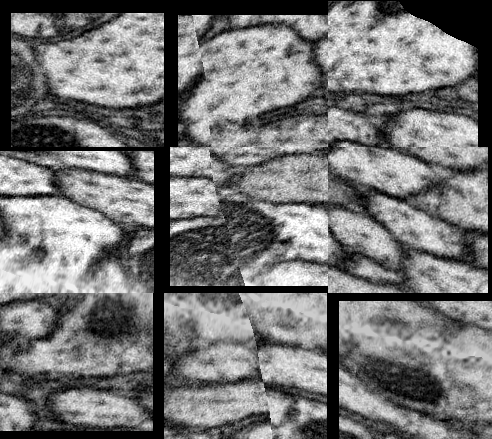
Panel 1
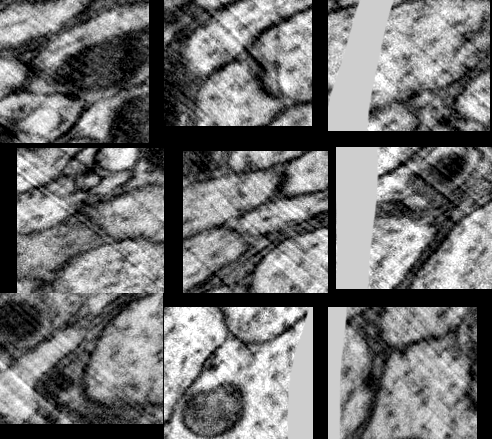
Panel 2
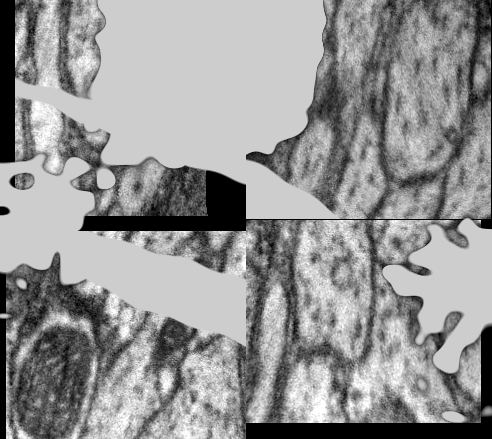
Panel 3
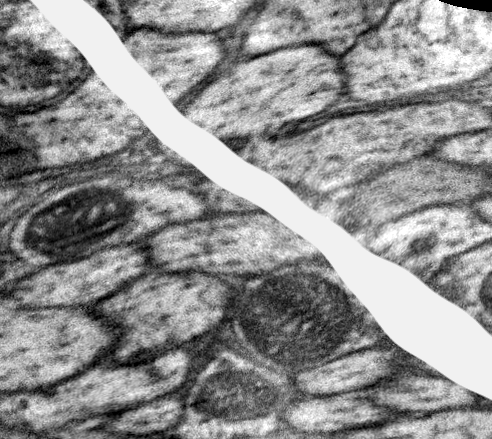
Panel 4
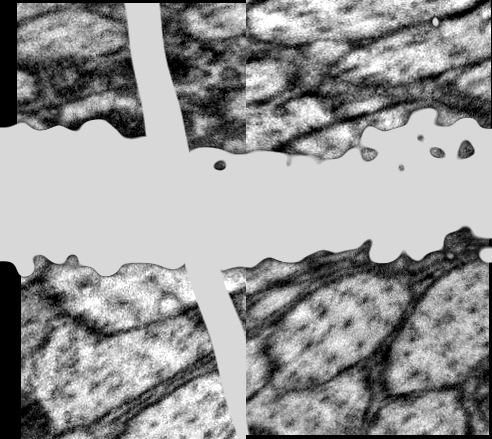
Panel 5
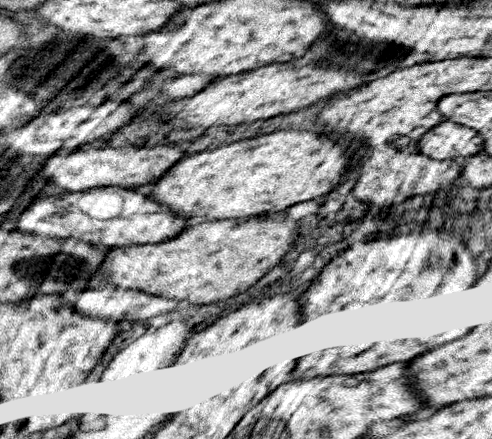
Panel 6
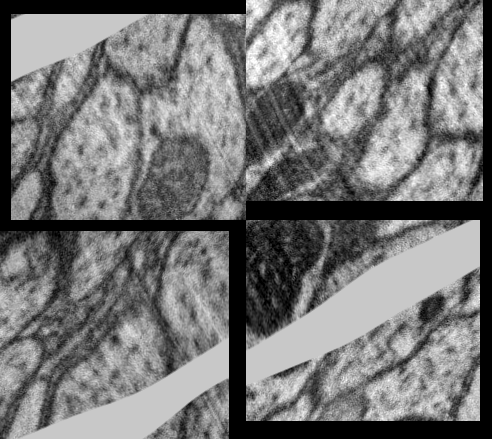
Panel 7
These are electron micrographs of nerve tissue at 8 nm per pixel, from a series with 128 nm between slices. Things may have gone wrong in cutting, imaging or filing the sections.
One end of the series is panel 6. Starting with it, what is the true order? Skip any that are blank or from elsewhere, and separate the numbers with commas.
6, 3, 7, 5, 2, 4, 1

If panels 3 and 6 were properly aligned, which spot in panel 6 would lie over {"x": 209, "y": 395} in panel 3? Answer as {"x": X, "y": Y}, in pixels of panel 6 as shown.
{"x": 60, "y": 348}

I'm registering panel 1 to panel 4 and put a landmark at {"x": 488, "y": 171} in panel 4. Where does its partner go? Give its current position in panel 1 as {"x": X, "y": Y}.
{"x": 392, "y": 207}

